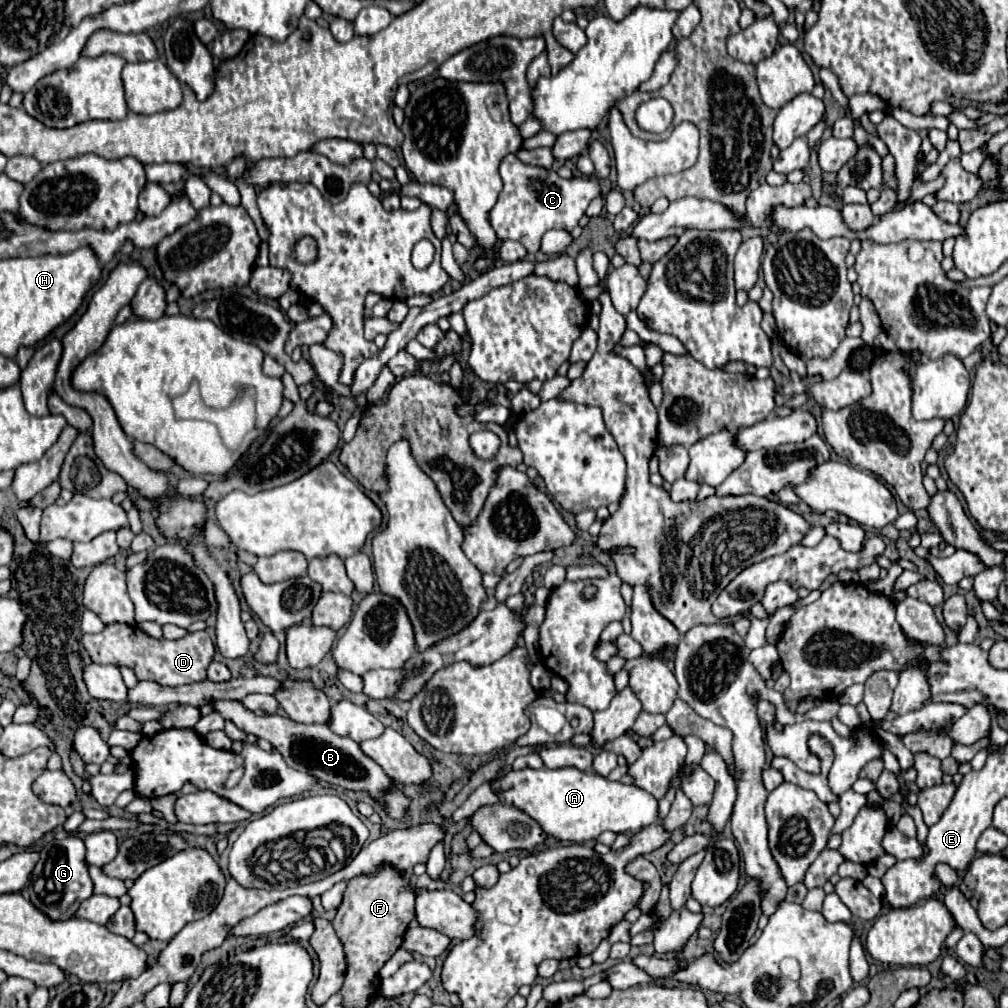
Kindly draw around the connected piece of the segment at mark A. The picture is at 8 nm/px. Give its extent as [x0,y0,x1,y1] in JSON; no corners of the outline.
[493,768,659,842]

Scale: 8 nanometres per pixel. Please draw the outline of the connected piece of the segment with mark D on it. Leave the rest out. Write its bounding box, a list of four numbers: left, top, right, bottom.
[81,624,215,686]

